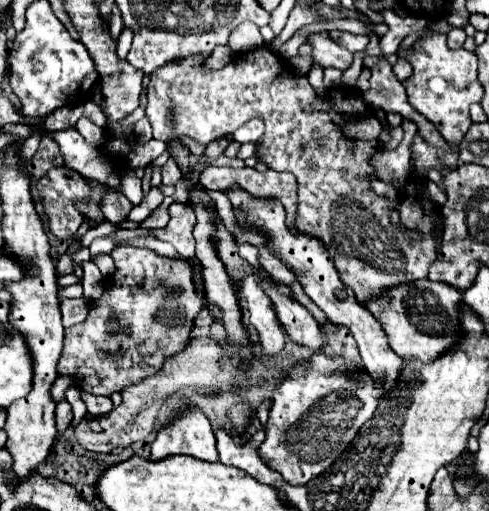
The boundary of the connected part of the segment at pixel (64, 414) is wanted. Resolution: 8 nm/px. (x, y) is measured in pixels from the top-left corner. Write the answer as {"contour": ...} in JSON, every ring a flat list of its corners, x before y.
{"contour":[[62,400,60,404,56,404,56,428,58,428,58,436,55,440,57,441,60,438,60,434,70,426,72,422,72,410,70,410,70,404,66,400]]}

